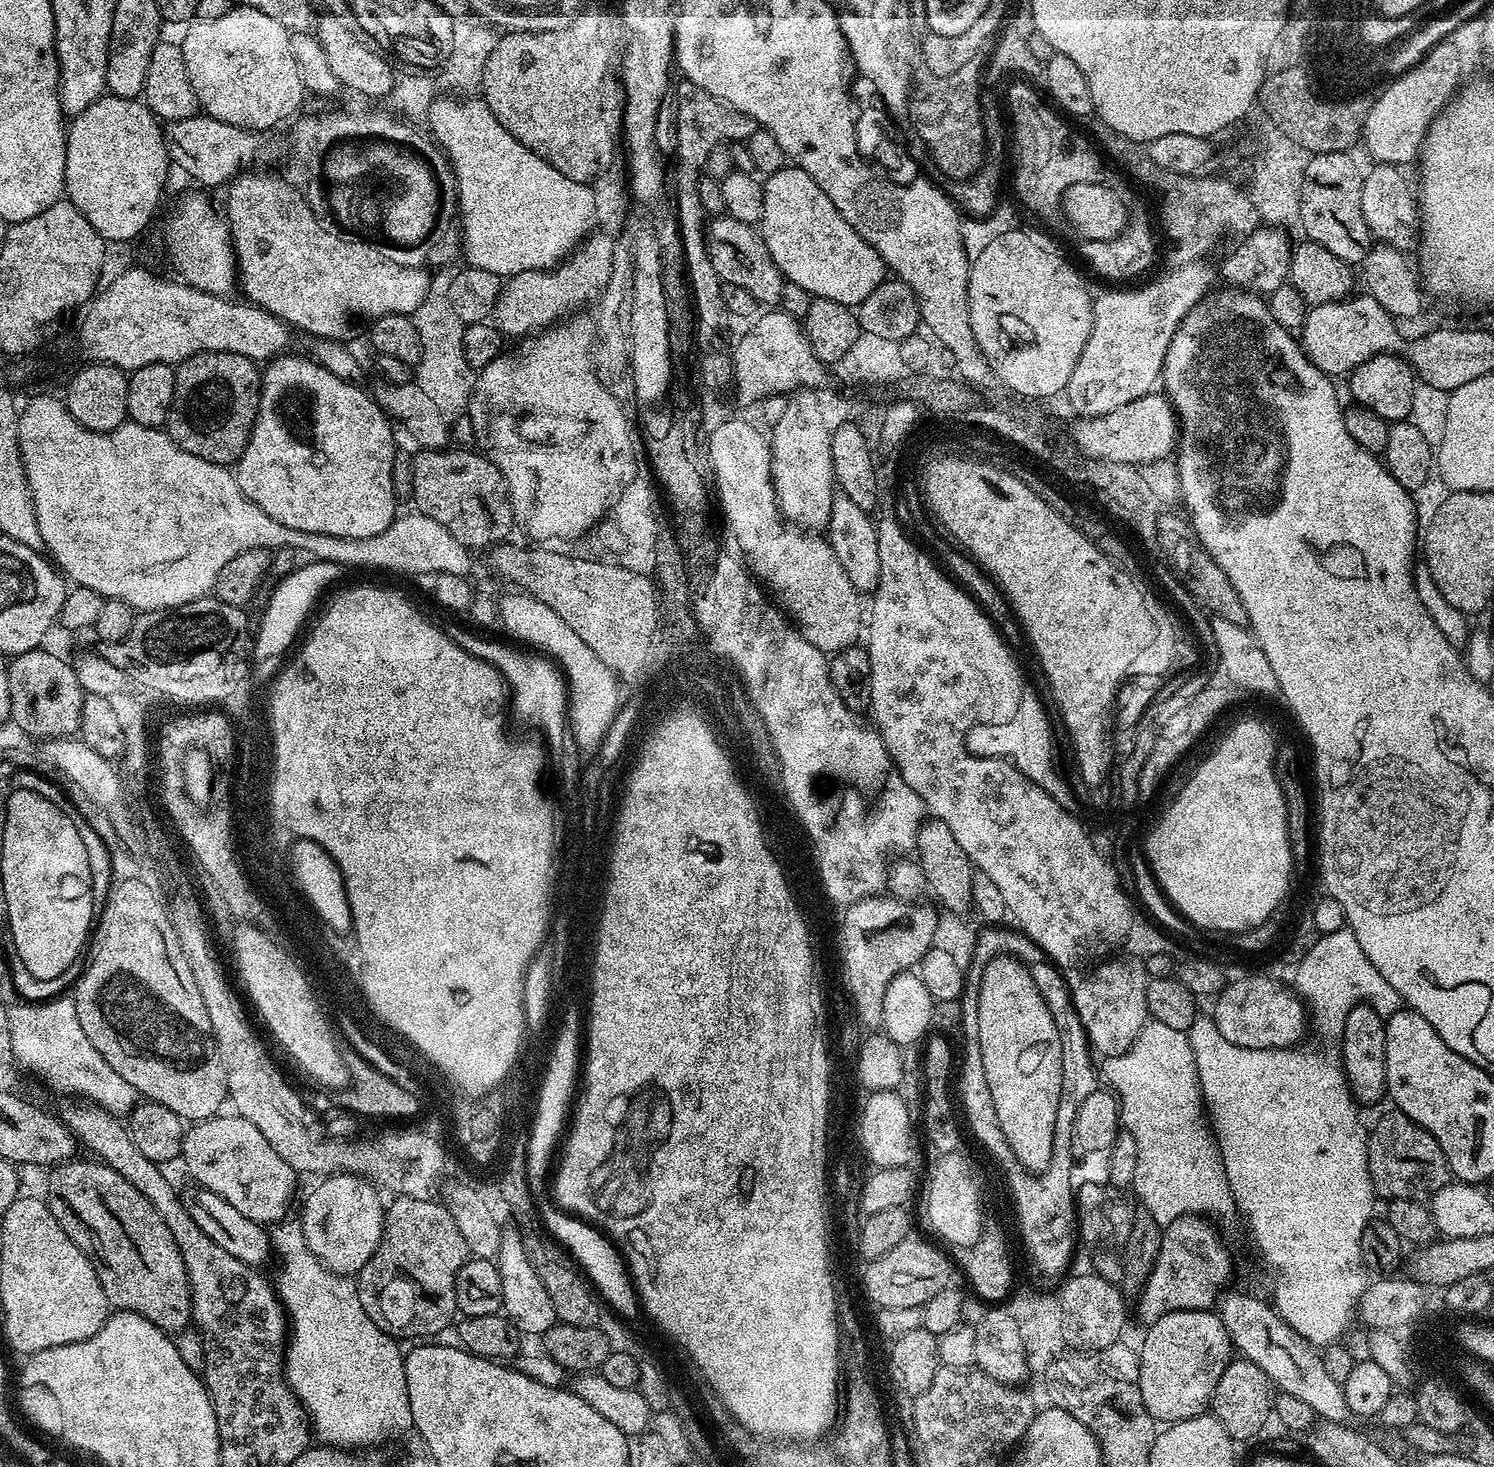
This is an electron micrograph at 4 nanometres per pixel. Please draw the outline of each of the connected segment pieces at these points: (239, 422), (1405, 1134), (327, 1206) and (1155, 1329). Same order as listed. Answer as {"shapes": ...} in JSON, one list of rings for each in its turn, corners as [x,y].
{"shapes":[[[[199,352],[196,356],[180,362],[176,368],[174,398],[168,411],[166,425],[168,435],[182,450],[198,458],[206,458],[206,462],[225,466],[235,465],[240,455],[246,450],[246,442],[250,442],[250,434],[254,430],[260,405],[261,379],[262,372],[257,361],[238,353]]],[[[1391,1110],[1368,1134],[1368,1169],[1377,1197],[1389,1200],[1427,1201],[1450,1182],[1446,1154],[1438,1142],[1422,1126],[1418,1126],[1399,1110]]],[[[328,1174],[324,1180],[304,1200],[304,1213],[298,1216],[300,1229],[306,1238],[306,1246],[310,1248],[310,1254],[322,1262],[334,1274],[339,1276],[355,1277],[370,1262],[374,1250],[380,1244],[384,1233],[385,1201],[380,1201],[381,1193],[375,1183],[365,1180],[361,1176],[351,1174]]],[[[1215,1311],[1171,1312],[1158,1322],[1147,1325],[1144,1341],[1138,1344],[1140,1369],[1138,1382],[1142,1394],[1142,1402],[1153,1420],[1165,1425],[1176,1424],[1179,1420],[1205,1415],[1211,1405],[1214,1386],[1218,1386],[1218,1378],[1222,1378],[1222,1370],[1234,1359],[1234,1349],[1226,1334],[1226,1326],[1222,1326],[1219,1315]]]]}

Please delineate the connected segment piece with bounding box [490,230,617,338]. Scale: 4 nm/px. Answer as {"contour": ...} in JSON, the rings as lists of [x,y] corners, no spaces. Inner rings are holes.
{"contour":[[[593,231],[555,270],[526,270],[501,283],[490,320],[505,338],[527,338],[557,321],[575,317],[579,308],[595,305],[610,280],[617,241],[609,233]]]}

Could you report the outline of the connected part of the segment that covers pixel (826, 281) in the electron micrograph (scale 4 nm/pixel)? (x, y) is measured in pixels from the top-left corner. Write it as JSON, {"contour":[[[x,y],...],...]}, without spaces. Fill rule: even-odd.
{"contour":[[[785,166],[778,170],[774,175],[767,177],[763,181],[764,201],[762,202],[762,218],[758,225],[762,233],[766,246],[774,258],[774,262],[779,266],[780,271],[784,273],[785,281],[797,283],[798,286],[808,291],[815,298],[830,298],[839,304],[855,306],[861,304],[863,300],[886,278],[886,265],[884,259],[834,210],[834,202],[822,194],[818,182],[806,174],[806,170],[795,166]]]}

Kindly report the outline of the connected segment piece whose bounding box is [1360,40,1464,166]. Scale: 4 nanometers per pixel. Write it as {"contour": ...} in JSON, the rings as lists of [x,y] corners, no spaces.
{"contour":[[[1447,40],[1437,43],[1416,65],[1395,77],[1363,117],[1360,135],[1377,163],[1405,166],[1419,157],[1429,125],[1452,100],[1462,84],[1464,55]]]}

